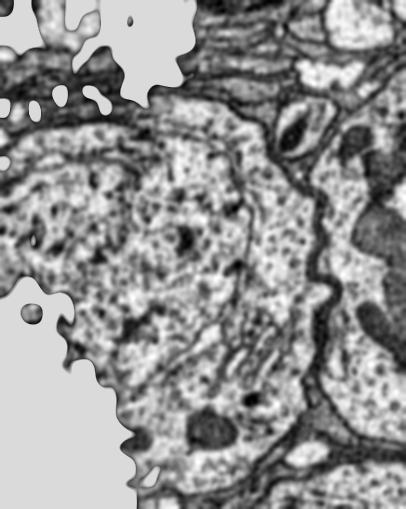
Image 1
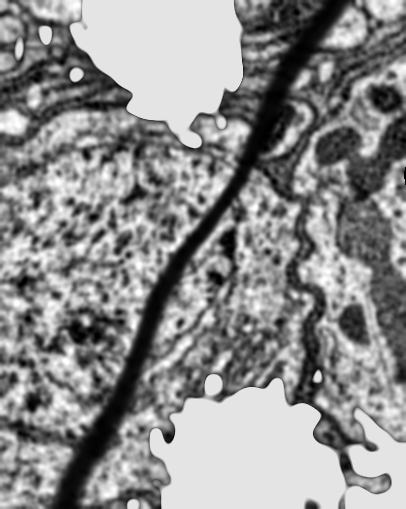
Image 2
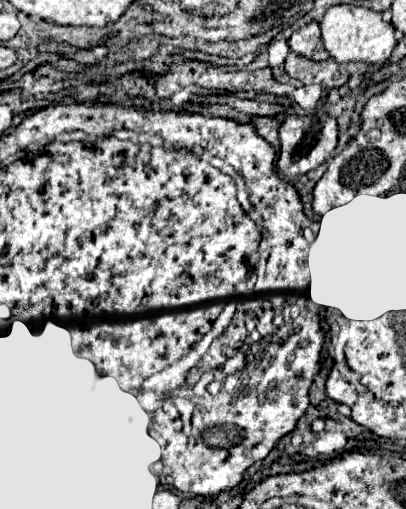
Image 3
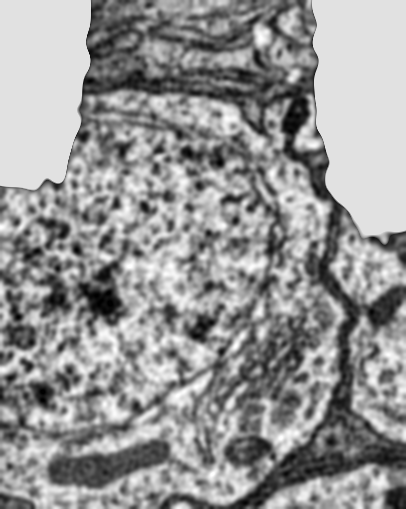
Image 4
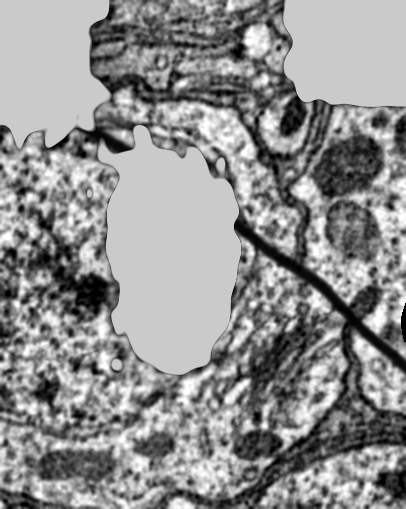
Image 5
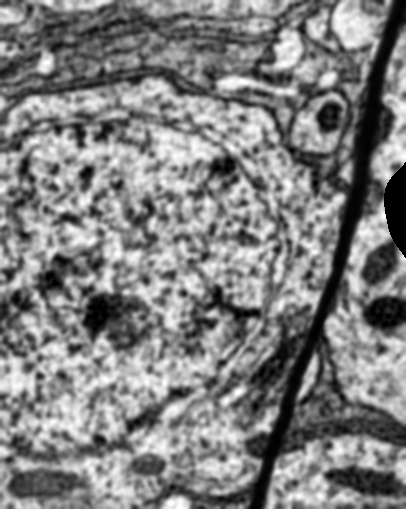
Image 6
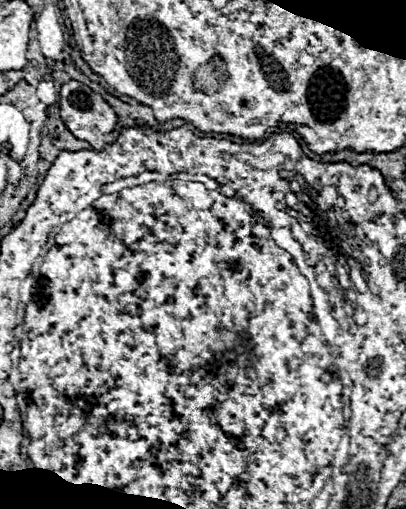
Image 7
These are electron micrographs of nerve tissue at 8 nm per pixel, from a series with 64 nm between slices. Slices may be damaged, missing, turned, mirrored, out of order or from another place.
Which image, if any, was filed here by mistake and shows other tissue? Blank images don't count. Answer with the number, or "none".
none

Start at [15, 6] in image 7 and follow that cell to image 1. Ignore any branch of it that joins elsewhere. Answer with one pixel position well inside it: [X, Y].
[354, 23]

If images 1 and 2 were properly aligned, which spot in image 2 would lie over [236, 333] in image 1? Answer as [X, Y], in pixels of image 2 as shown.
[213, 341]

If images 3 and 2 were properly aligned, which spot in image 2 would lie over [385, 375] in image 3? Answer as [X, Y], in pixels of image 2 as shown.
[379, 387]

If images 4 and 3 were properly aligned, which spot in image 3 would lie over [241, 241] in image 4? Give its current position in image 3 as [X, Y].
[230, 256]

